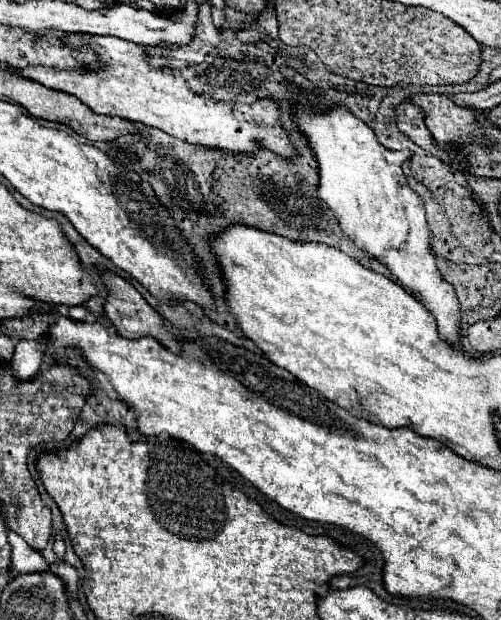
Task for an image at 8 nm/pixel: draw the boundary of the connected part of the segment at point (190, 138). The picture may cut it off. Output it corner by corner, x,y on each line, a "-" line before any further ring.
68,34
68,40
70,44
88,42
98,52
100,60
104,60
106,68
98,72
72,72
34,66
16,70
16,74
36,80
52,90
62,90
66,94
76,96
96,114
120,116
132,122
148,124
188,144
198,144
210,150
222,150
230,154
254,154
258,148
268,148
284,160
298,156
296,148
286,138
278,112
280,104
274,96
260,98
252,104
216,100
212,96
194,92
180,74
176,76
164,70
150,68
142,46
134,42
126,42
116,36
90,34

